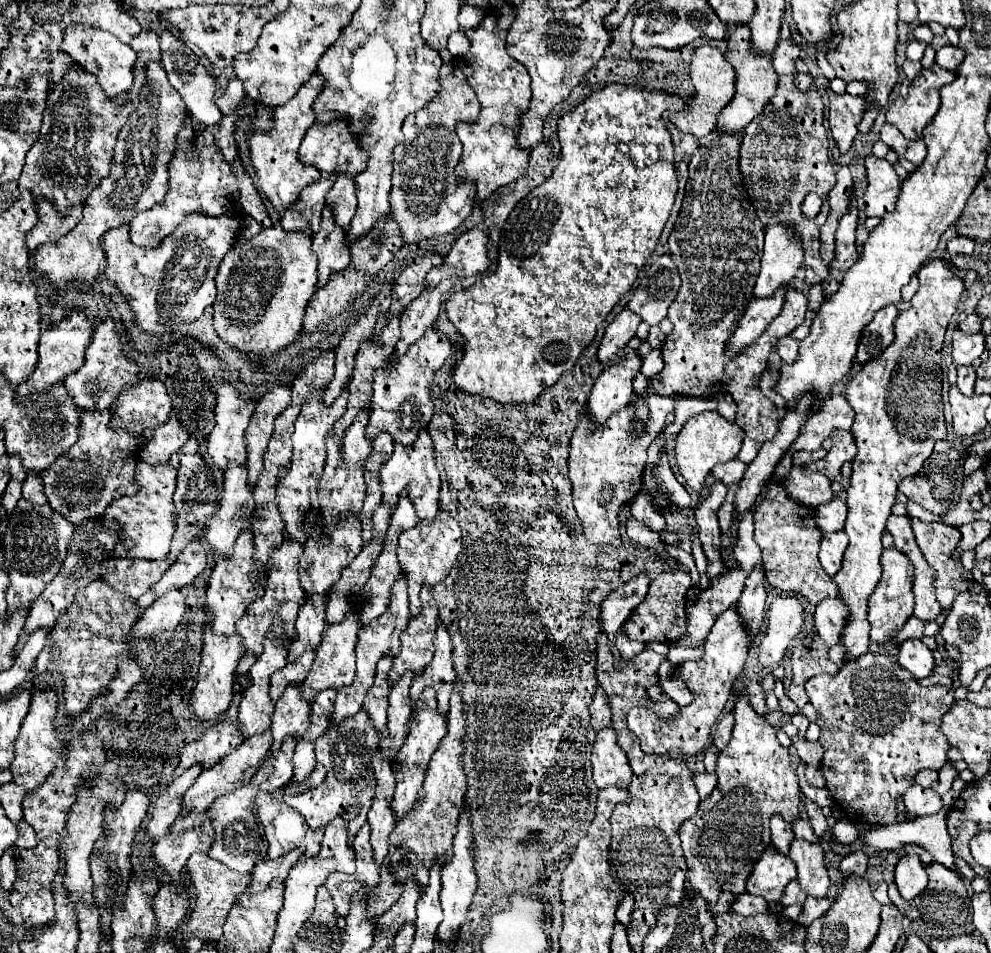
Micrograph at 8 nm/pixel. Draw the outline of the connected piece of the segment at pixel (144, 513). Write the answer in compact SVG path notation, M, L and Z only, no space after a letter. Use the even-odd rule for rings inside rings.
M138 461L136 465L136 483L140 491L130 497L120 497L112 501L106 509L106 525L122 525L120 543L114 549L116 557L142 557L142 559L166 559L170 553L170 541L176 525L176 507L172 503L172 495L176 489L176 473L178 467L174 461L166 463L146 463ZM126 543L126 547L122 545Z

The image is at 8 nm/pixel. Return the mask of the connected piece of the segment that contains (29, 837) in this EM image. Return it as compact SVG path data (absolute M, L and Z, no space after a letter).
M26 821L18 823L18 834L18 839L13 845L17 850L31 849L36 846L37 839L35 831L30 829L30 825L26 825Z

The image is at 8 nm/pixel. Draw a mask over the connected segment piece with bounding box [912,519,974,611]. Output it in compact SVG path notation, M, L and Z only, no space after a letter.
M912 519L912 529L914 529L916 541L918 541L918 547L920 547L922 555L924 555L924 559L936 571L936 579L934 579L936 599L942 605L942 609L950 611L954 597L958 593L962 593L962 591L968 591L970 585L974 583L972 573L966 571L960 565L960 561L954 557L954 551L958 547L958 541L962 539L962 535L960 535L960 531L956 527L950 527L950 525L944 525L944 523L922 523L920 519Z

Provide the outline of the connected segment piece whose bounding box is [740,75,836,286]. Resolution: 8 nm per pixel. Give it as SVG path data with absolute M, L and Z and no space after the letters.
M784 75L778 81L778 89L774 97L766 103L764 111L752 119L742 131L742 153L740 153L740 169L744 179L768 179L776 177L778 183L758 183L758 189L750 191L750 199L758 209L758 217L764 225L774 223L792 223L798 225L802 233L804 245L804 266L806 269L805 282L808 285L820 284L828 273L828 265L820 259L820 227L828 217L828 205L822 205L820 215L814 219L806 219L802 215L802 201L808 193L818 193L826 197L828 189L836 183L836 171L828 157L828 137L822 125L824 103L818 95L816 85L812 85L806 93L798 91L794 85L794 75Z

